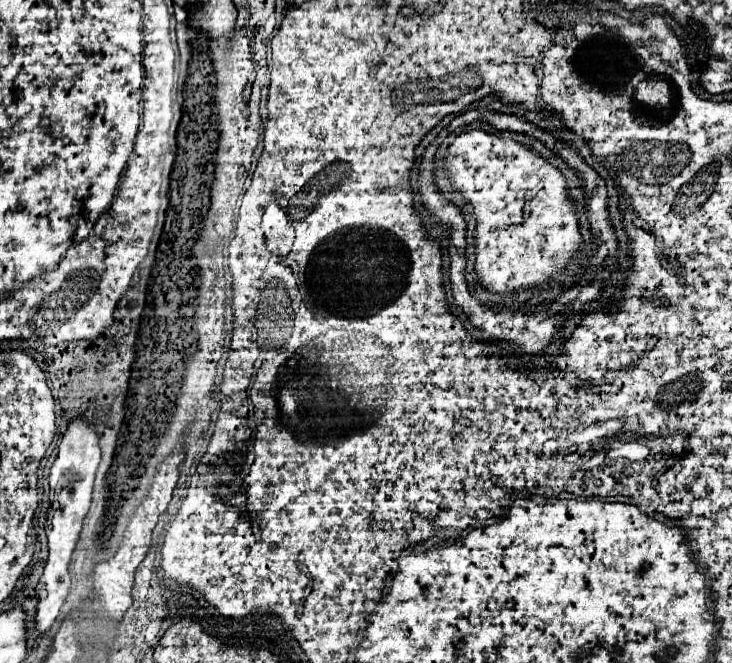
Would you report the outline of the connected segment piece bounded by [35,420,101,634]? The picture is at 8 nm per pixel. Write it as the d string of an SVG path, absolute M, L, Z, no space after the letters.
M73 420L67 428L67 432L61 438L59 444L59 454L51 466L51 474L49 474L49 512L53 512L53 516L49 518L49 528L47 528L47 538L49 538L49 560L45 564L45 572L35 588L37 592L37 610L35 610L35 630L39 634L49 632L49 628L53 626L65 598L69 592L69 562L71 562L71 552L77 544L79 532L81 532L81 524L83 518L89 510L91 504L91 490L93 490L93 478L95 478L95 470L99 466L101 460L101 450L99 450L99 438L95 436L95 430L81 422L81 420Z

